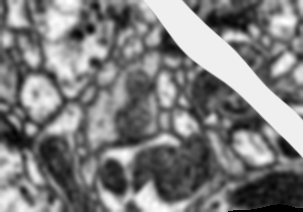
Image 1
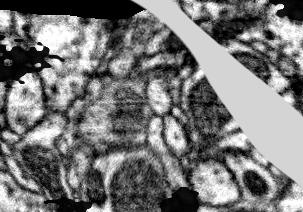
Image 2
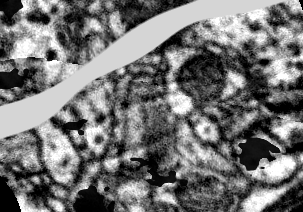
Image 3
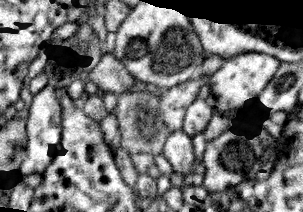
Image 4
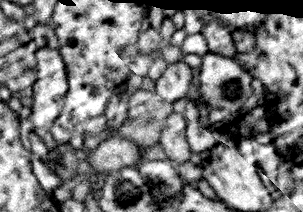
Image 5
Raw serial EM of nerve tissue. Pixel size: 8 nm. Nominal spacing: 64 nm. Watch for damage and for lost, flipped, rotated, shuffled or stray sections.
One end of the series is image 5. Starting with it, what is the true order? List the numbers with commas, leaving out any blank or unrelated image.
5, 4, 3, 2, 1

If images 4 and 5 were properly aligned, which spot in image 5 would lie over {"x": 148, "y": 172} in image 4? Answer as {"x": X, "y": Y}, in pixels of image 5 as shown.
{"x": 145, "y": 58}

